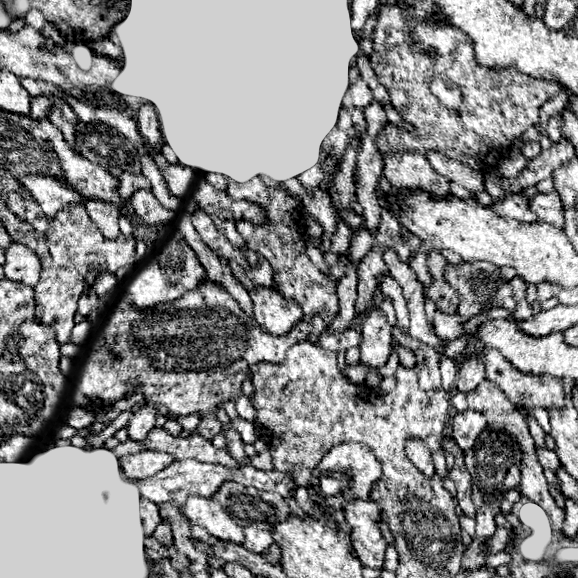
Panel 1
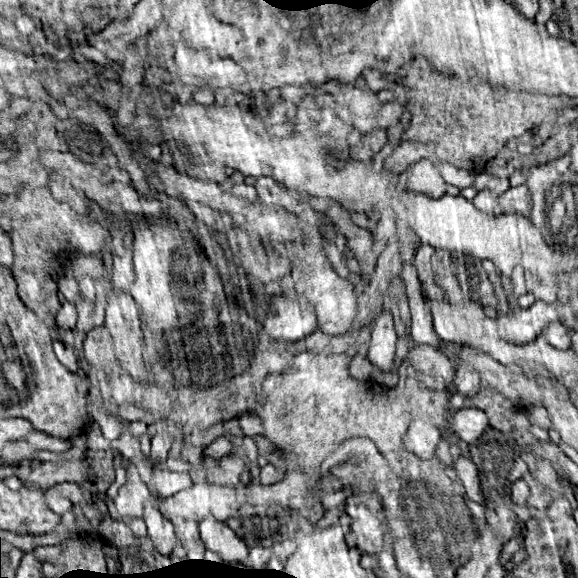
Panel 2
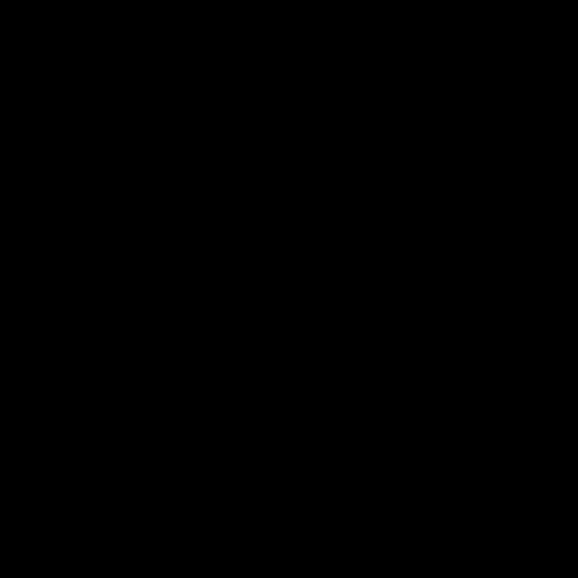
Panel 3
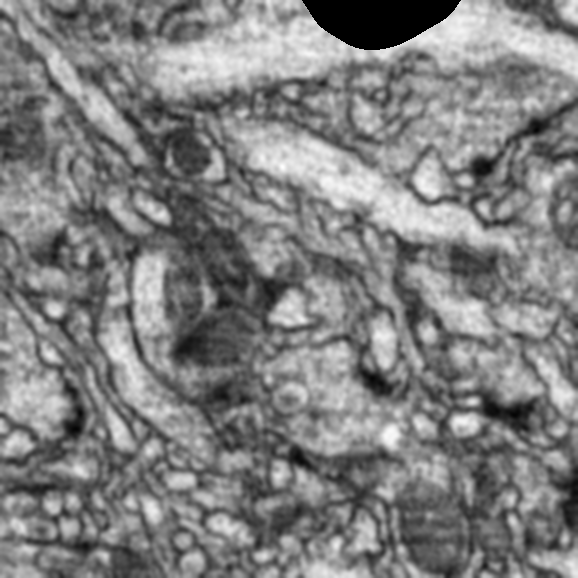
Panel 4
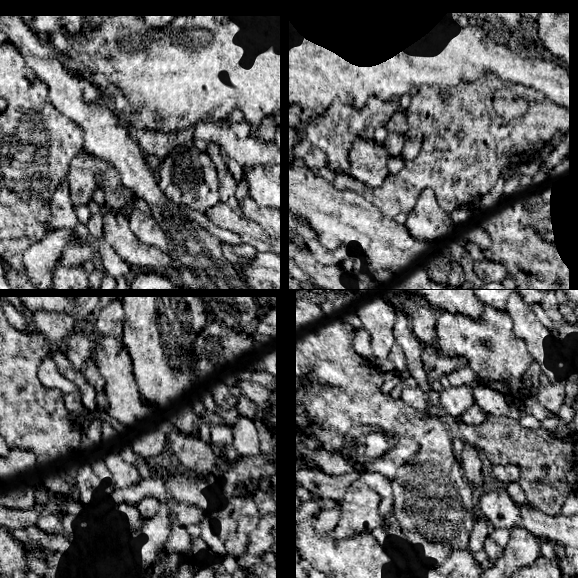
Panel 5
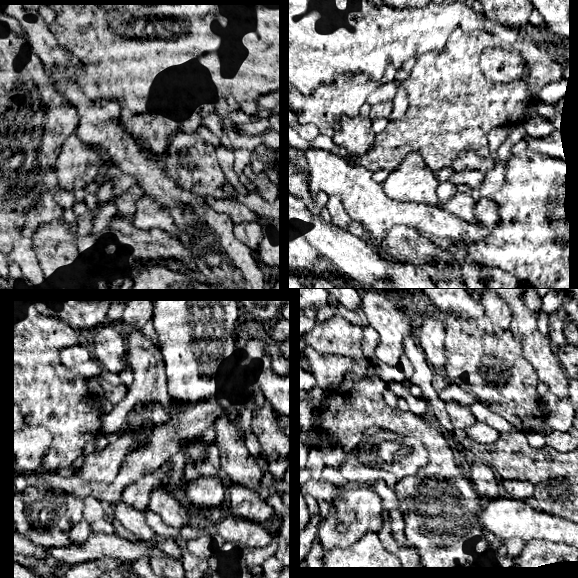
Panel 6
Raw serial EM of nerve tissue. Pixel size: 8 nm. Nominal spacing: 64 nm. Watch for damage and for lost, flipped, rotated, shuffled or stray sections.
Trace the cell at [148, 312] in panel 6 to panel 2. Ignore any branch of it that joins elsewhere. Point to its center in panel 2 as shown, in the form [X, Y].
[124, 267]

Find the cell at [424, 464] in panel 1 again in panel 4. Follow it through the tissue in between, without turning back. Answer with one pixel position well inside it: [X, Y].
[427, 431]

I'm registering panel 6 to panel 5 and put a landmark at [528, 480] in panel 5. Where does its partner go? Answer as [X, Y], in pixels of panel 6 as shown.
[541, 492]

